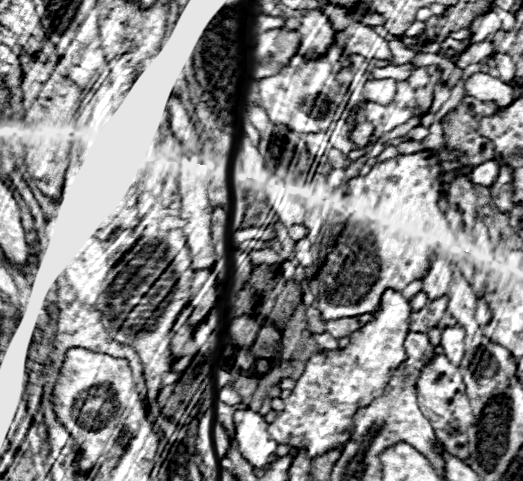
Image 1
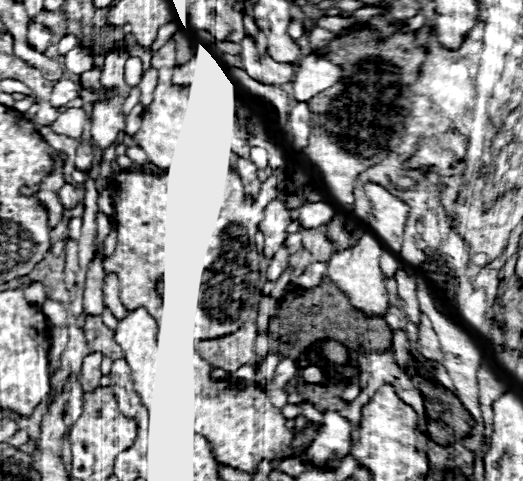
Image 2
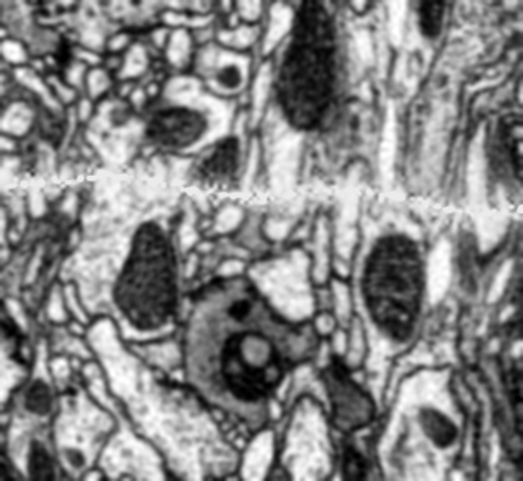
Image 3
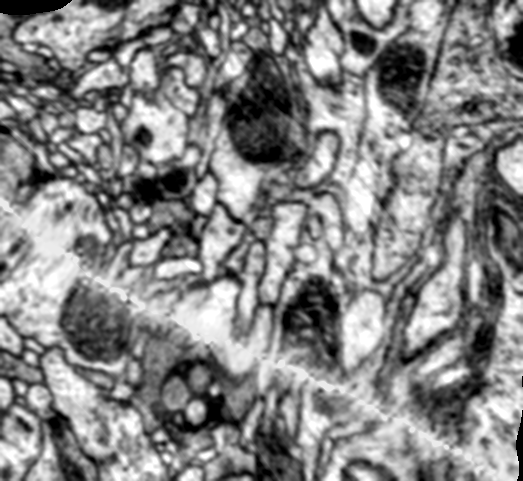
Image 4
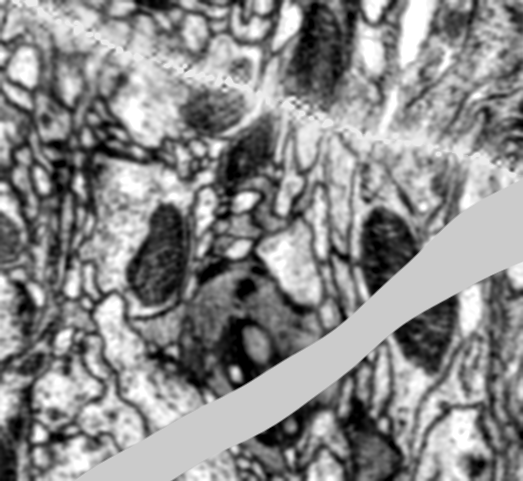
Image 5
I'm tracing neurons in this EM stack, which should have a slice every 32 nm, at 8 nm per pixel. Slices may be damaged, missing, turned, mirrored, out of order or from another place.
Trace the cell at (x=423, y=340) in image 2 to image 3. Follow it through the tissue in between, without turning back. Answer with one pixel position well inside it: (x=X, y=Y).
(x=357, y=349)

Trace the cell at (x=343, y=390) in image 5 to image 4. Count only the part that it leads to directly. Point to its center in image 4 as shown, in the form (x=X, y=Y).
(x=253, y=422)

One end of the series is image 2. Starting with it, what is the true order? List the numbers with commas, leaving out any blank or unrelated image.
2, 5, 3, 1, 4

